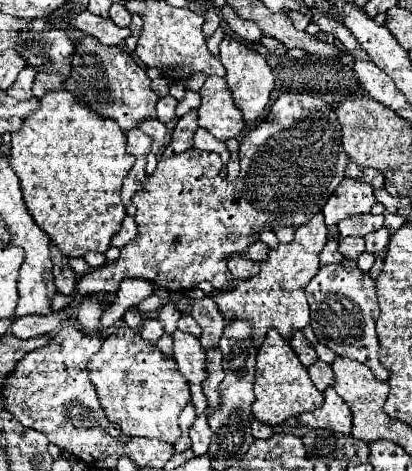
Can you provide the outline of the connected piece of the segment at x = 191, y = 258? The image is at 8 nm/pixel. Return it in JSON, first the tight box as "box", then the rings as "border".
{"box":[78,93,350,295],"border":[[[282,93],[276,103],[270,107],[270,119],[256,125],[246,137],[240,141],[240,177],[232,183],[220,179],[223,163],[215,152],[200,149],[188,149],[180,155],[170,159],[160,157],[156,171],[146,179],[144,187],[132,197],[136,205],[136,223],[138,235],[128,247],[122,249],[120,257],[104,265],[102,269],[90,271],[78,283],[78,293],[94,295],[94,293],[116,293],[118,285],[126,277],[146,279],[152,285],[158,285],[166,291],[188,291],[194,289],[198,283],[208,281],[214,285],[216,291],[226,289],[230,285],[232,275],[228,271],[228,259],[234,253],[244,253],[246,247],[258,239],[250,235],[258,235],[262,229],[272,227],[274,219],[276,225],[290,225],[300,227],[308,223],[328,201],[334,189],[344,179],[344,169],[348,167],[350,159],[342,149],[342,129],[334,109],[310,95],[310,93]]]}

